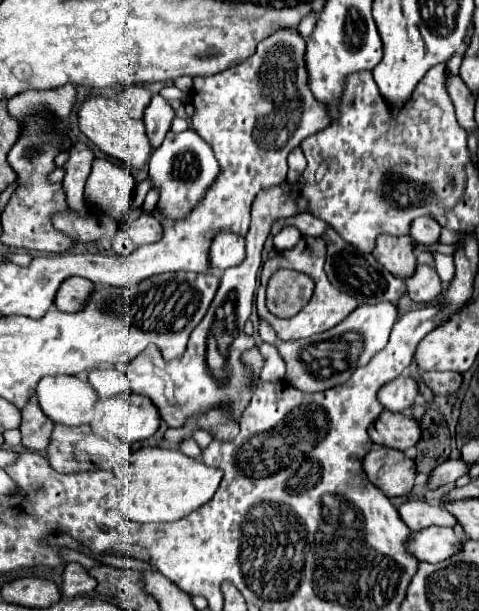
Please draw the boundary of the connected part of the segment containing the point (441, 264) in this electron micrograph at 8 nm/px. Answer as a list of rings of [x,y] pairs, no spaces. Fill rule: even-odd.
[[[430,250],[430,254],[434,256],[434,268],[440,274],[442,282],[448,284],[454,278],[454,260],[452,260],[452,256],[446,256],[438,250]]]

